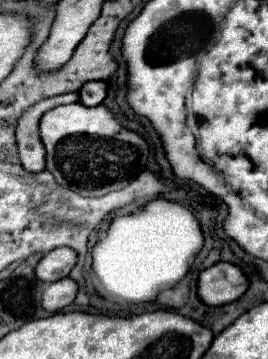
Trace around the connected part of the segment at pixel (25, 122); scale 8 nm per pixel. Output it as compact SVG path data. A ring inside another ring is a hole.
M64 93L58 97L44 99L32 107L28 107L22 113L22 117L16 125L16 143L18 143L20 163L24 169L28 169L32 173L40 173L46 167L46 149L44 149L40 135L38 135L40 117L58 105L76 103L76 101L78 101L78 93Z

